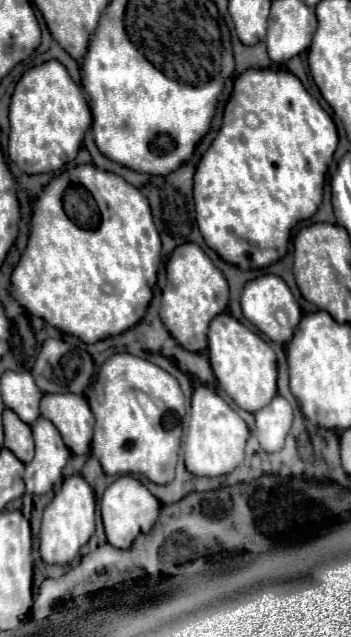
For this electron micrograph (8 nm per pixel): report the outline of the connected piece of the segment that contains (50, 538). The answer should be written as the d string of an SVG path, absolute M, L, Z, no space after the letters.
M80 475L66 477L60 493L44 509L42 531L40 531L42 559L50 565L70 563L78 555L80 547L84 547L94 533L94 511L96 511L96 501L94 501L94 493L90 485Z

